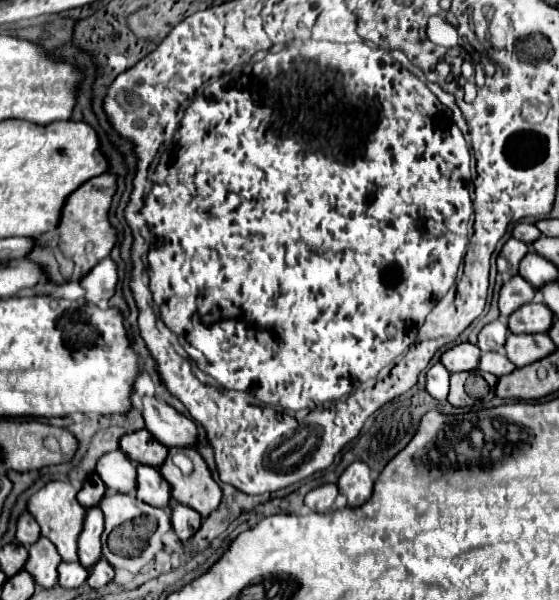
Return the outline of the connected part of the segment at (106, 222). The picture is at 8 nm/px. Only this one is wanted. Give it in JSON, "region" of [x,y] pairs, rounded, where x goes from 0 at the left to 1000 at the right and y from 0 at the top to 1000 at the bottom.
{"region":[[[186,288],[154,302],[118,335],[118,345],[111,352],[111,372],[104,375],[107,385],[104,415],[118,432],[132,435],[132,468],[143,468],[150,458],[157,458],[161,448],[186,428],[193,428],[208,408],[208,382],[197,372],[197,345],[204,322],[208,322],[208,292]]]}

